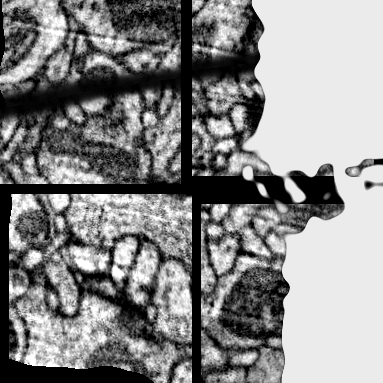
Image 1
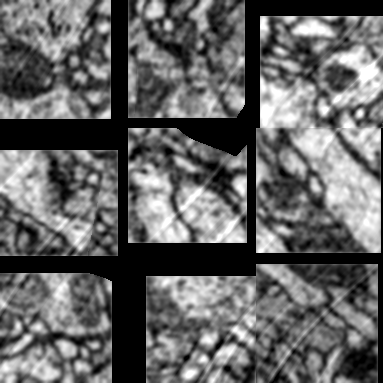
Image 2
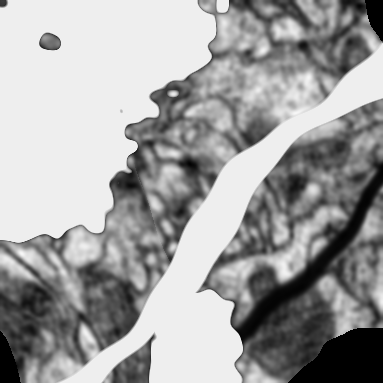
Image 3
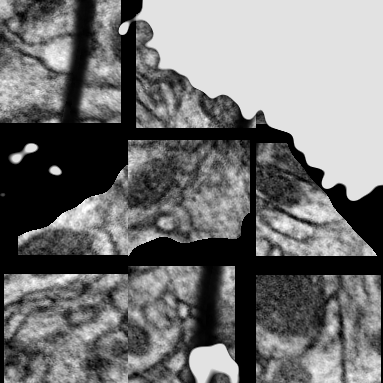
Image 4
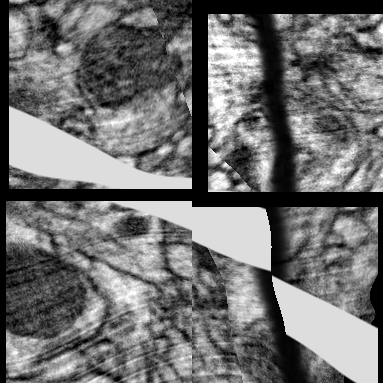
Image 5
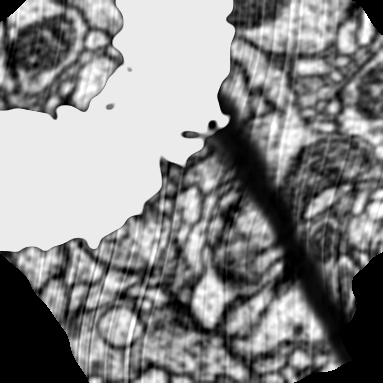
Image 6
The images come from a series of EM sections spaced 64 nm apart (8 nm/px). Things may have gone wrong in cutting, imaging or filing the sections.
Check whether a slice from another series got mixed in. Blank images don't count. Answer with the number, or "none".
2

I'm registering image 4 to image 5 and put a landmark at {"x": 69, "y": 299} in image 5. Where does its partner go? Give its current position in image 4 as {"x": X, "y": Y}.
{"x": 290, "y": 323}

